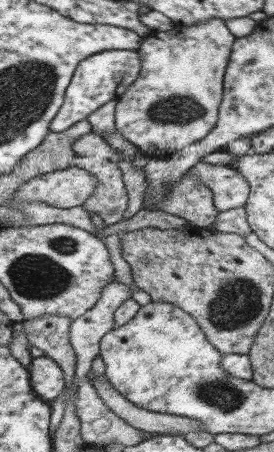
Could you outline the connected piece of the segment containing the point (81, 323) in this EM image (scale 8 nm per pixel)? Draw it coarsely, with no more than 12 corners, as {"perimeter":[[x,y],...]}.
{"perimeter":[[116,278],[92,308],[71,319],[74,382],[90,371],[116,307],[130,296]]}

